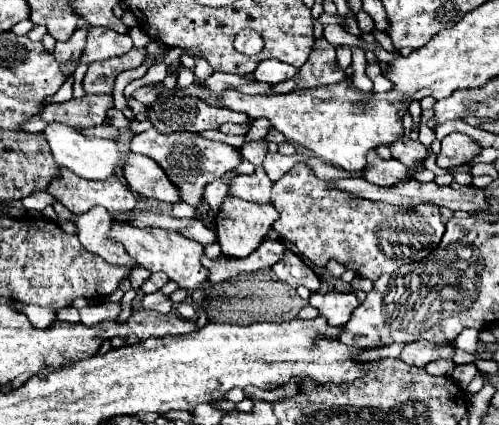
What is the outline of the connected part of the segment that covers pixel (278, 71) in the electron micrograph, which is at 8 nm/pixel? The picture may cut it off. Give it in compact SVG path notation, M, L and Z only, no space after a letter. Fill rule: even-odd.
M264 59L258 63L256 71L254 71L254 77L256 81L264 81L264 83L280 83L280 81L286 81L290 77L294 77L298 69L292 67L292 65L286 65L286 63L280 63L276 59Z

